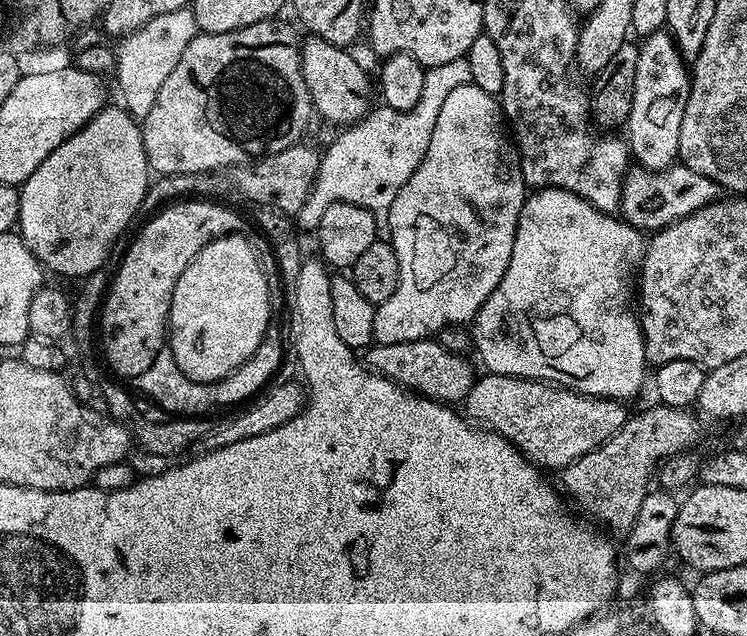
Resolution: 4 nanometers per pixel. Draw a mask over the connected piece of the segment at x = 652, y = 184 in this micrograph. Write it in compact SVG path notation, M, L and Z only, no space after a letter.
M679 162L661 172L650 172L647 168L633 167L624 178L624 189L620 195L619 215L626 223L651 234L675 220L694 214L707 204L715 204L721 199L722 189L710 178L698 174L698 170L690 170Z

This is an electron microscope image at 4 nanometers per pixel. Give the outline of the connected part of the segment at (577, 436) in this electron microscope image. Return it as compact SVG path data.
M491 374L477 379L470 394L462 401L462 408L469 421L506 438L527 460L555 470L563 470L566 465L590 454L590 450L602 446L630 415L629 409L624 409L627 407L618 400L583 396L542 380Z

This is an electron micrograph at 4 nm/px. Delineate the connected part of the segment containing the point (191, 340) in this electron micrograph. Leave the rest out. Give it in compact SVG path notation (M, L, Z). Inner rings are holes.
M244 234L220 236L210 241L202 251L186 266L182 278L178 278L178 286L174 286L172 304L168 308L168 327L170 329L170 351L174 362L178 362L178 370L186 374L186 378L194 378L194 382L214 382L226 378L258 346L268 333L268 325L273 319L273 301L268 294L266 278L262 266L258 266L256 251L252 249L251 239Z

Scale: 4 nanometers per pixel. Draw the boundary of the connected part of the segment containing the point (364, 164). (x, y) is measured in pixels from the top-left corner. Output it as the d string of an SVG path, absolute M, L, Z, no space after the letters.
M467 58L434 66L425 71L422 98L418 98L418 106L414 106L414 110L403 112L376 106L361 120L337 131L340 133L329 142L328 149L323 149L316 181L306 198L306 206L296 213L295 223L303 231L305 228L308 234L315 233L318 222L322 222L322 214L326 214L326 206L334 202L350 202L370 210L376 219L377 233L384 238L390 237L390 206L394 206L394 198L398 198L398 190L406 186L410 174L418 170L430 146L430 137L434 135L442 105L458 86L470 83L470 62Z

